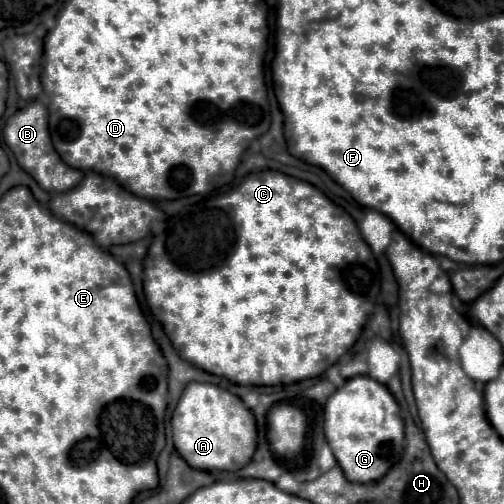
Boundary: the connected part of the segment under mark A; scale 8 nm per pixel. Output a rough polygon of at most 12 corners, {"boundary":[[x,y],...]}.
{"boundary":[[190,382],[172,414],[178,454],[240,470],[256,450],[242,400]]}

